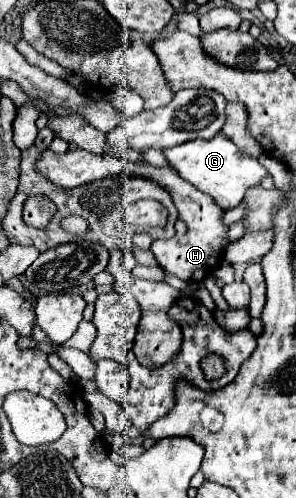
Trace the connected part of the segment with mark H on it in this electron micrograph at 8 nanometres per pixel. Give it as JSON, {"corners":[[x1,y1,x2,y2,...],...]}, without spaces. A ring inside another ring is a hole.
{"corners":[[134,165,132,171,136,175,146,175,172,195,172,200,178,211,178,218,188,225,188,233,182,237,172,237,172,239,154,239,152,243,152,253,158,261,158,265,170,273,176,275,182,281,188,283,198,283,204,281,216,263,220,261,226,245,228,245,228,227,222,223,224,211,202,191,198,191,194,185,186,183,174,169,168,167,146,167,146,165]]}

